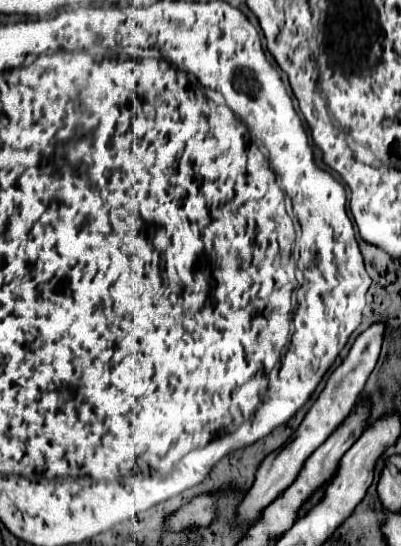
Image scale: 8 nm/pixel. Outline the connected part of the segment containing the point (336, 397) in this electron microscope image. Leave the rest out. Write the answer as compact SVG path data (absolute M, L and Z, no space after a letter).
M374 323L368 331L364 331L354 341L354 345L352 345L350 353L346 355L346 359L328 377L326 387L322 389L320 397L316 399L316 403L306 413L304 421L300 423L298 431L294 433L294 437L286 445L282 445L278 451L274 451L272 455L268 455L264 459L264 463L260 465L260 469L256 473L256 481L254 481L252 489L244 497L242 521L256 519L262 509L266 509L282 491L286 491L294 483L296 475L300 473L304 461L312 455L312 451L316 451L316 447L322 445L328 439L328 435L334 431L334 427L338 427L342 423L342 419L346 419L346 415L352 411L352 407L356 405L356 401L358 401L366 381L368 381L368 375L372 373L372 369L378 361L380 347L382 347L382 331L384 331L384 325Z

